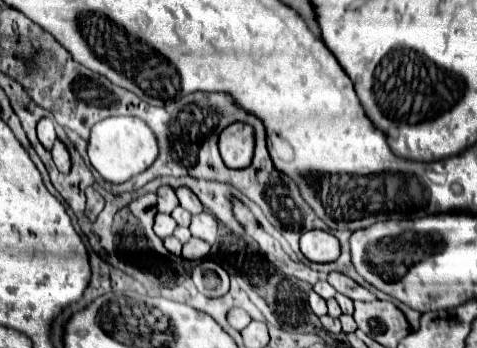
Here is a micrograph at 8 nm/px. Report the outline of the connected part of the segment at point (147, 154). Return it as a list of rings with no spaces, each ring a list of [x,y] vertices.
[[[109,117],[105,121],[99,121],[91,129],[89,159],[91,159],[91,165],[109,183],[123,183],[133,175],[143,173],[153,165],[153,161],[157,159],[157,153],[159,153],[157,137],[149,129],[149,125],[139,117]]]

